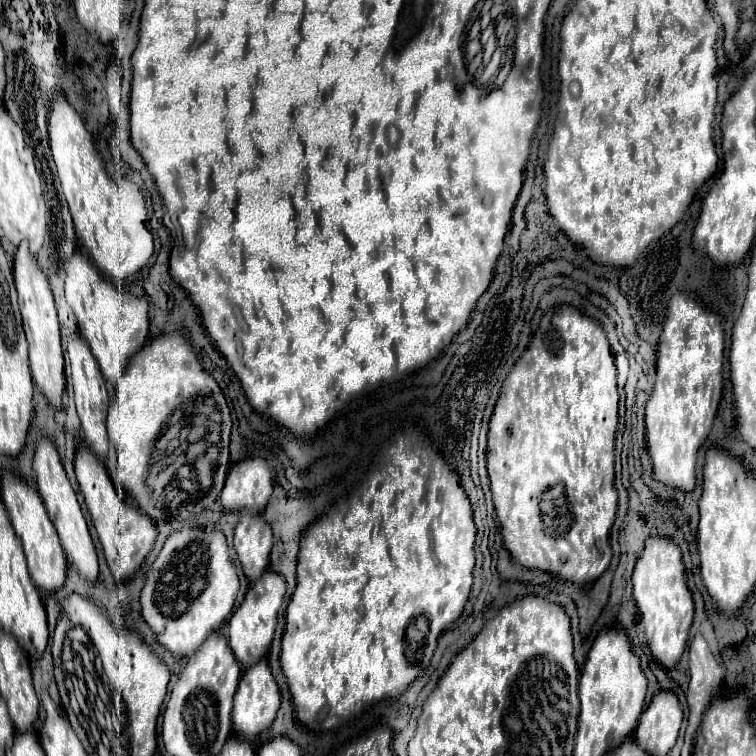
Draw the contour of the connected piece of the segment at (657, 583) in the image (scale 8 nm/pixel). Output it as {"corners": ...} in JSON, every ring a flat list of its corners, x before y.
{"corners":[[649,537,639,553,633,569,633,597,641,611,641,621,645,625,645,635,653,657,665,665,673,667,683,655,689,627,693,621,693,599,685,583,685,567,681,561,681,549,665,537]]}

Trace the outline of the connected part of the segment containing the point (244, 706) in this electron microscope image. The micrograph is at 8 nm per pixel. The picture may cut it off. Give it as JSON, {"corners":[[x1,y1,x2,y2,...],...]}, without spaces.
{"corners":[[261,659,253,667,247,667,239,679,239,687,237,687,235,703,233,703,233,715,231,715,233,729,245,737,257,737,261,731,269,729,269,725,273,723,279,711,279,703,281,703,281,693,279,693,277,681,271,673,267,659]]}

